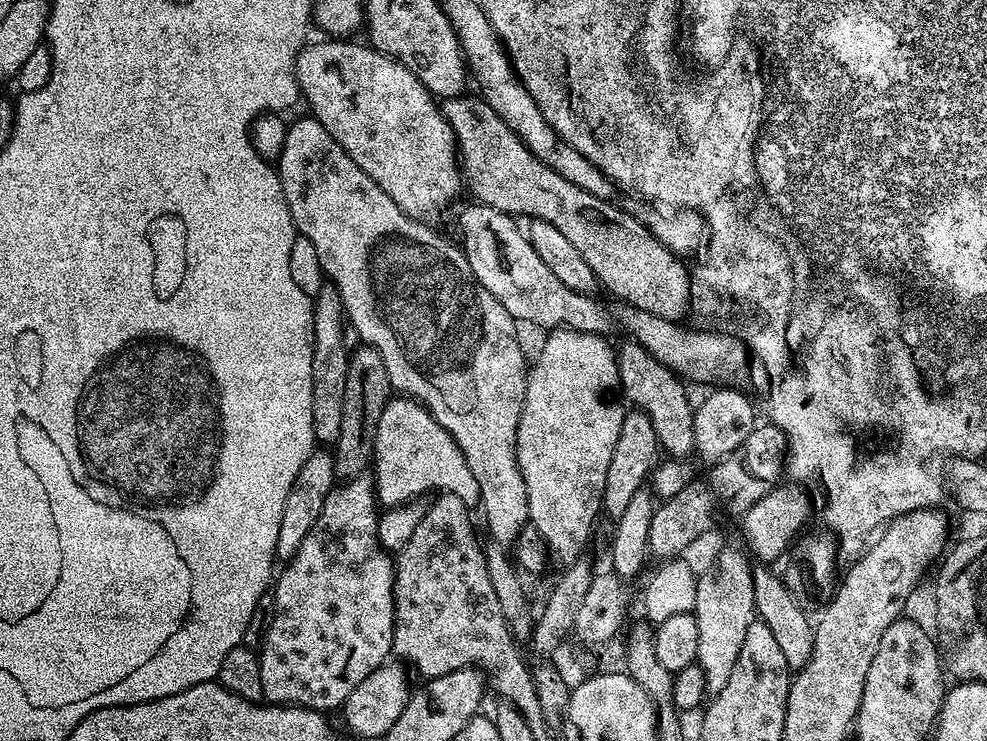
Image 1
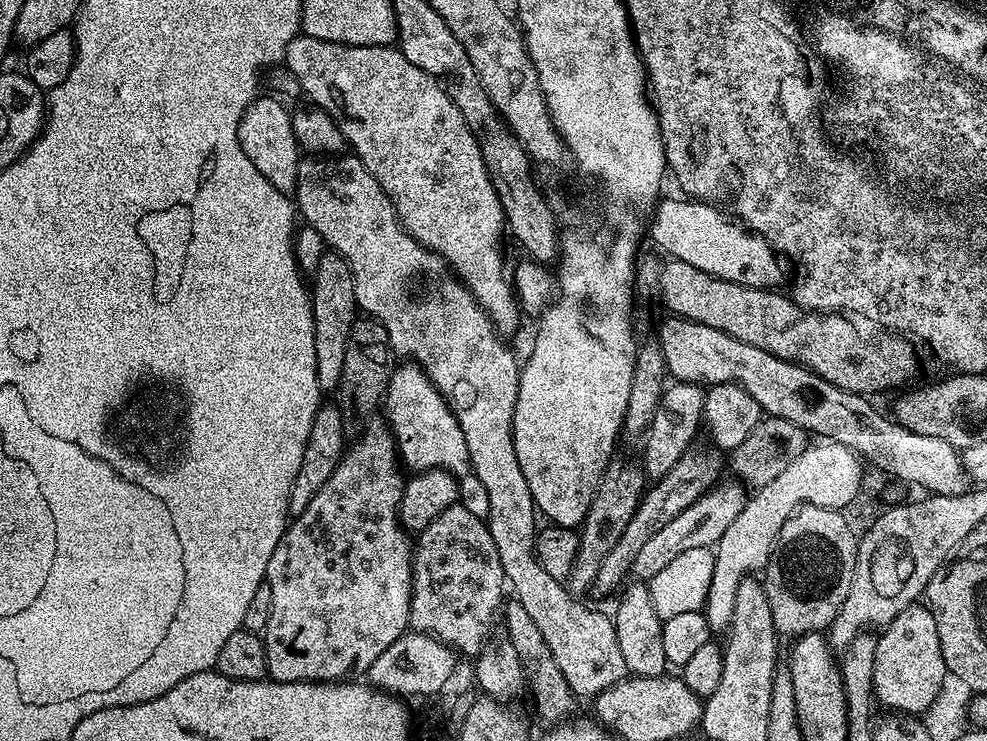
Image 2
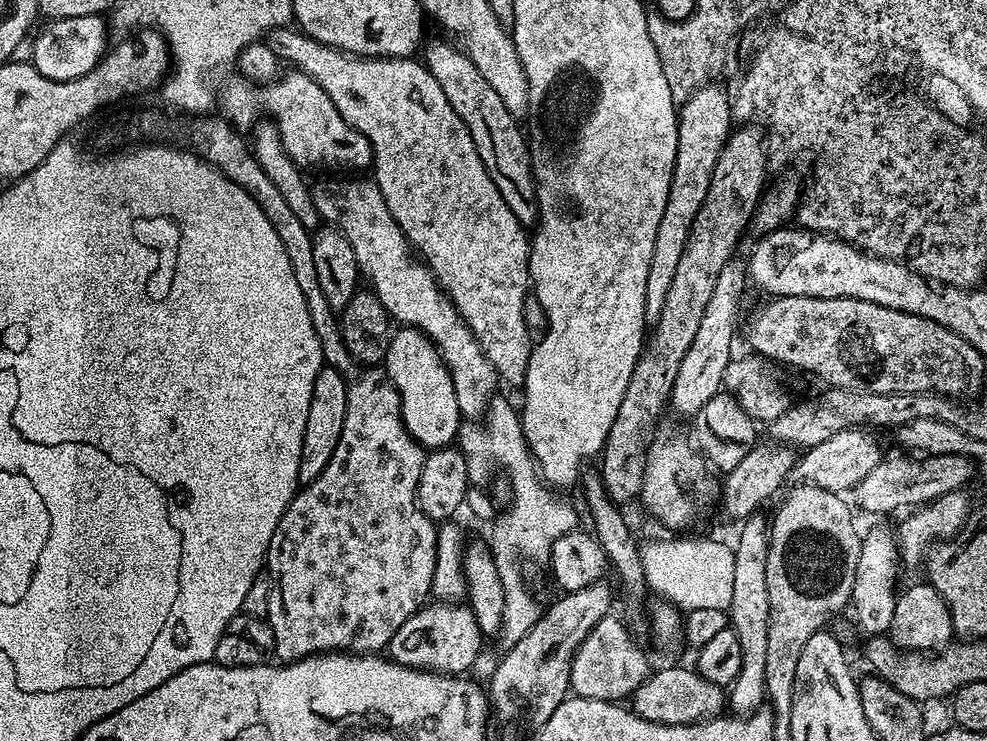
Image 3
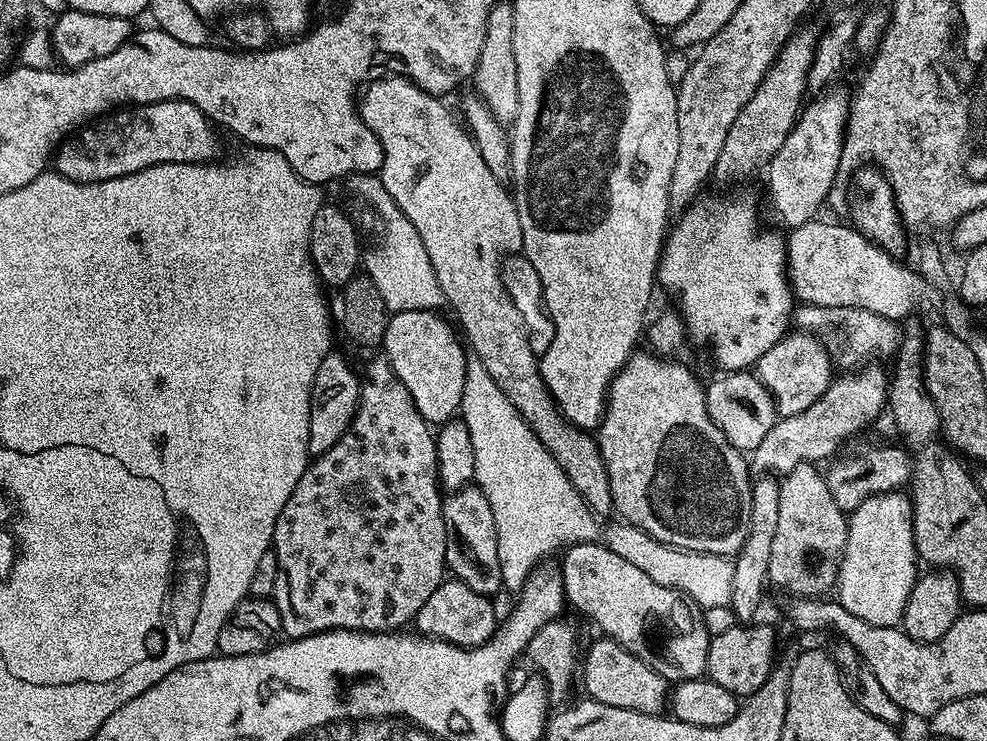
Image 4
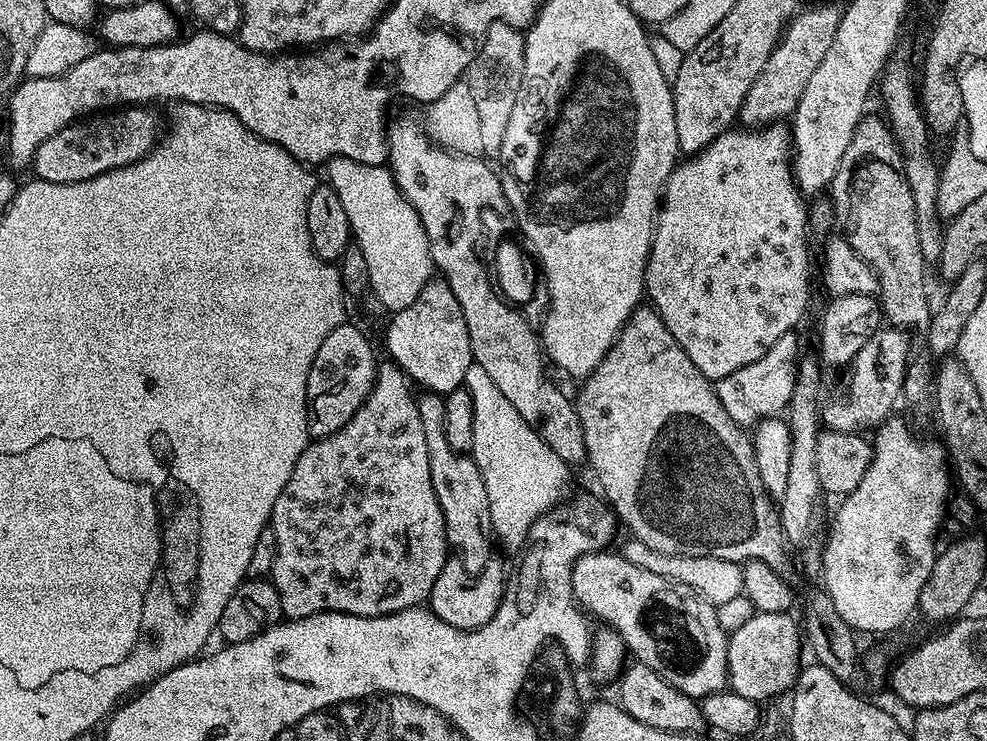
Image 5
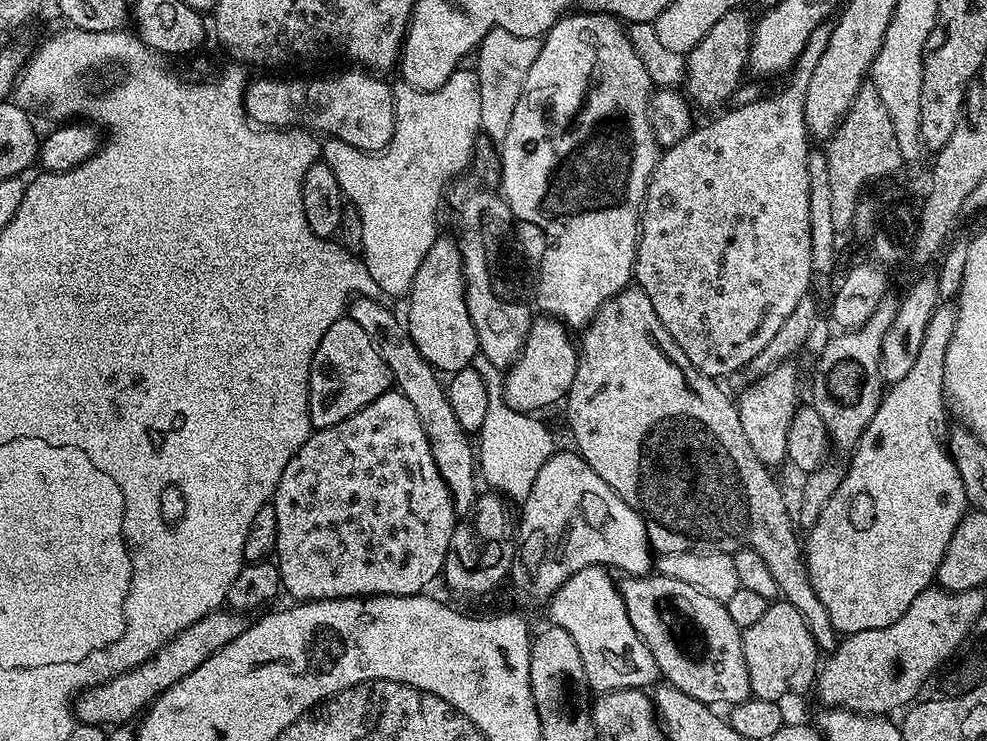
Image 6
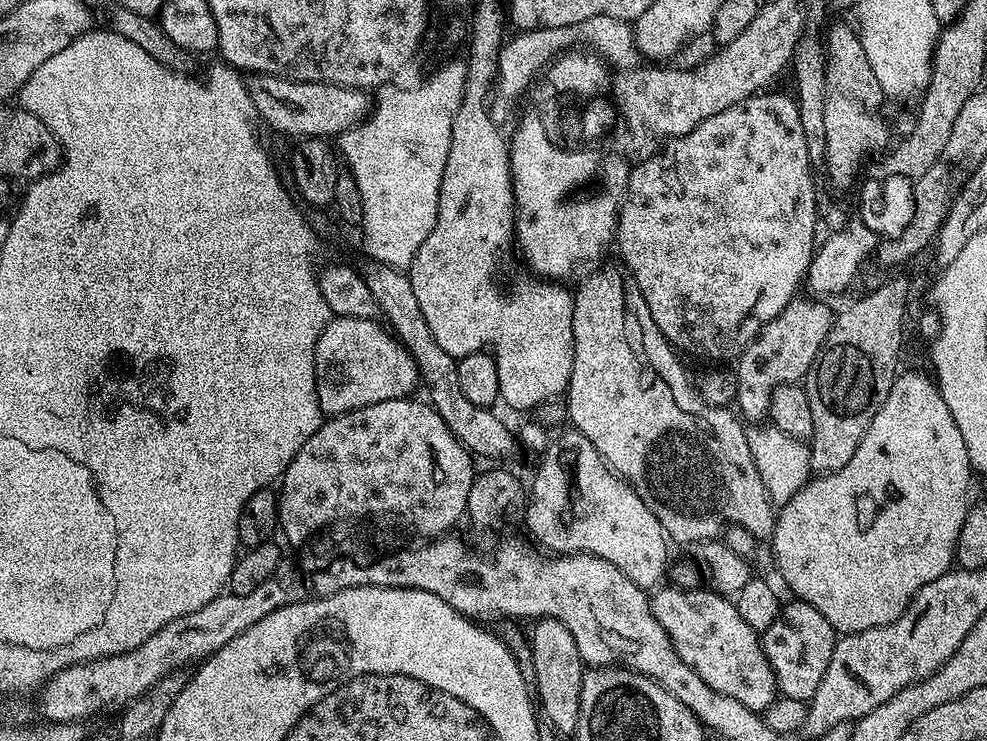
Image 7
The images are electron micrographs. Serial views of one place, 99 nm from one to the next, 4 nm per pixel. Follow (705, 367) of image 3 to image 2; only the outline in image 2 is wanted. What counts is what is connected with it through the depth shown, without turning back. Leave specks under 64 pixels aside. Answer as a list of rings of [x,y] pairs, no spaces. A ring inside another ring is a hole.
[[[671,383],[660,397],[660,406],[655,412],[651,426],[647,429],[646,444],[644,446],[644,460],[642,468],[645,475],[657,480],[669,473],[670,470],[691,449],[690,445],[703,423],[704,406],[706,400],[705,389],[699,384]]]

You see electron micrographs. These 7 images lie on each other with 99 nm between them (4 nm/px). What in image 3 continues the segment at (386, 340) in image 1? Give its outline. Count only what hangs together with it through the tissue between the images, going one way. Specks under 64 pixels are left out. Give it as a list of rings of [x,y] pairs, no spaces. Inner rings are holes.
[[[375,179],[324,180],[311,189],[311,196],[321,221],[337,228],[346,242],[350,242],[361,277],[372,283],[369,284],[371,291],[375,292],[382,306],[386,306],[389,317],[397,325],[416,328],[436,341],[436,349],[452,371],[461,417],[483,417],[489,402],[498,392],[494,366],[490,366],[486,354],[482,354],[482,346],[478,346],[474,334],[458,310],[452,307],[452,301],[445,296],[428,265],[414,255],[404,231],[398,222],[394,222],[394,214],[390,214]],[[610,614],[586,634],[586,638],[572,659],[570,666],[570,688],[575,695],[591,700],[610,700],[624,702],[633,692],[648,679],[650,667],[643,652],[634,644],[628,634],[628,628],[616,617]]]

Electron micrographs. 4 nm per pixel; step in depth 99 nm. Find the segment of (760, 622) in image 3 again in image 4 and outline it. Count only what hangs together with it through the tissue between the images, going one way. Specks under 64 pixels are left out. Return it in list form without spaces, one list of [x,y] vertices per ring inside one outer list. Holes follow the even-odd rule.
[[[764,474],[753,483],[750,502],[750,530],[746,542],[734,557],[734,590],[732,591],[731,610],[737,621],[752,622],[757,619],[756,611],[764,600],[764,588],[768,584],[770,566],[770,546],[778,531],[778,494],[780,480],[775,475]]]

